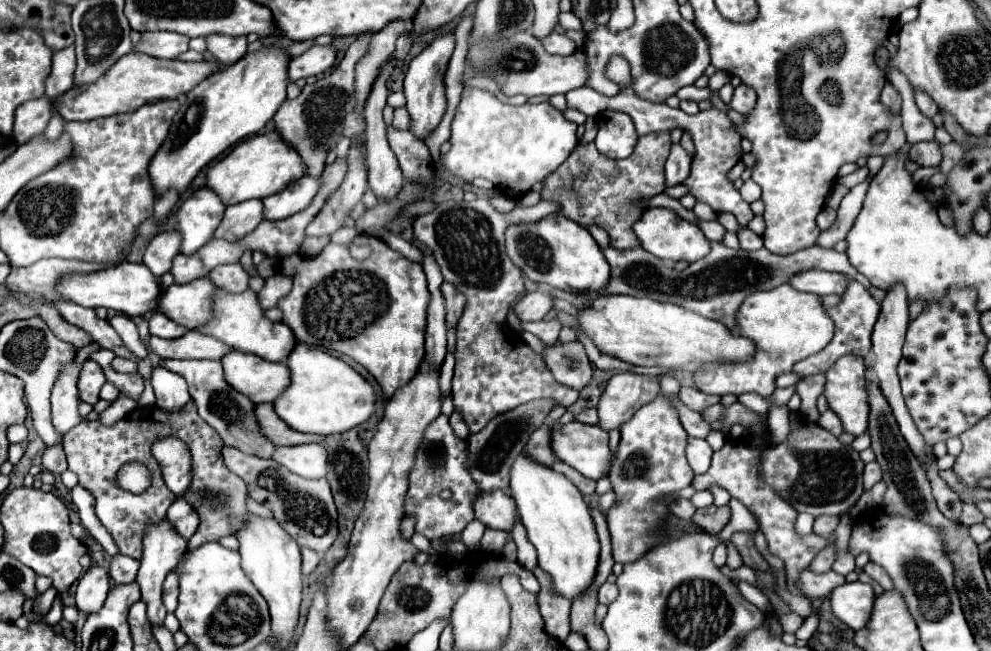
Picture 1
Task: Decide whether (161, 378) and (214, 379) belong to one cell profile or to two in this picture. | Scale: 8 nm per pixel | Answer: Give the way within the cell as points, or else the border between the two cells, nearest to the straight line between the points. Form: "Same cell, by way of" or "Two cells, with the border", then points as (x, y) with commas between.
Two cells, with the border (160, 365), (164, 368), (167, 368), (168, 370), (174, 371), (176, 374), (182, 375), (186, 379), (191, 399)

